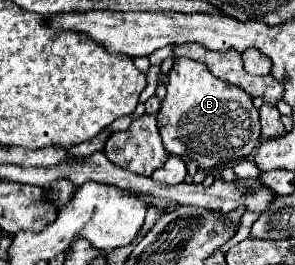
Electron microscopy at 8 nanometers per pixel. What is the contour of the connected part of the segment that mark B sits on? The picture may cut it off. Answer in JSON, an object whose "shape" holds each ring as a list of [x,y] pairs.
{"shape":[[[180,57],[180,59],[174,59],[174,67],[168,73],[166,91],[168,93],[162,101],[156,117],[158,117],[158,129],[162,135],[164,149],[170,155],[194,159],[198,165],[198,171],[210,171],[216,167],[220,171],[232,169],[238,161],[250,159],[254,155],[254,151],[260,143],[260,121],[258,121],[258,111],[252,105],[252,97],[246,95],[242,89],[216,79],[204,63]]]}

